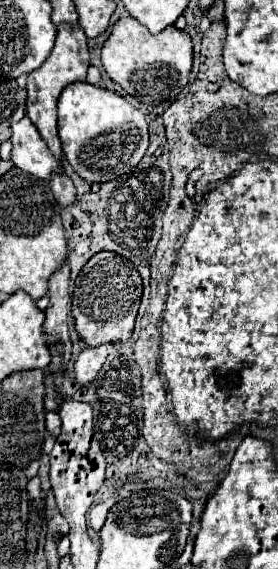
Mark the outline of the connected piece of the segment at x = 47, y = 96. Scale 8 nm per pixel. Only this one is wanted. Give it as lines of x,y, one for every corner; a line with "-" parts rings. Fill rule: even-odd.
61,26
53,52
51,56
35,70
27,76
27,116
31,118
31,122
35,124
35,128
39,130
41,138
45,140
45,144
49,146
49,150
55,154
57,160
63,158
61,152
61,140
57,136
57,100
59,94
63,92
65,86
85,80
89,68
89,50
87,50
87,36
83,34
83,30
79,26

